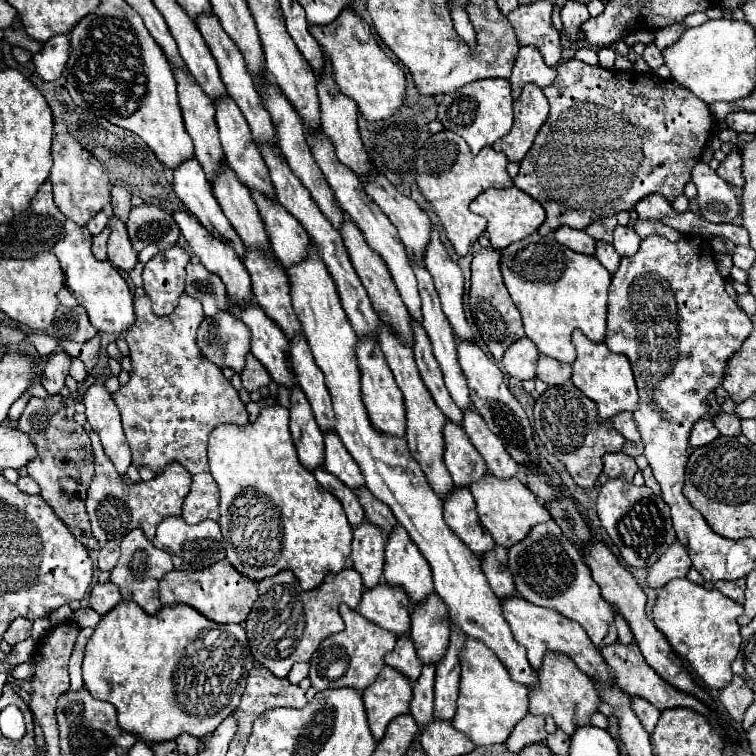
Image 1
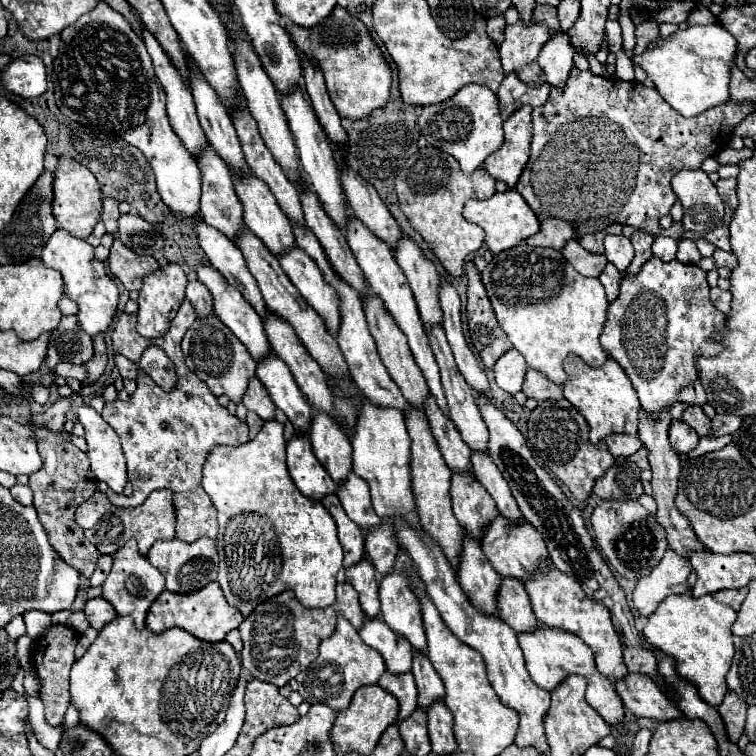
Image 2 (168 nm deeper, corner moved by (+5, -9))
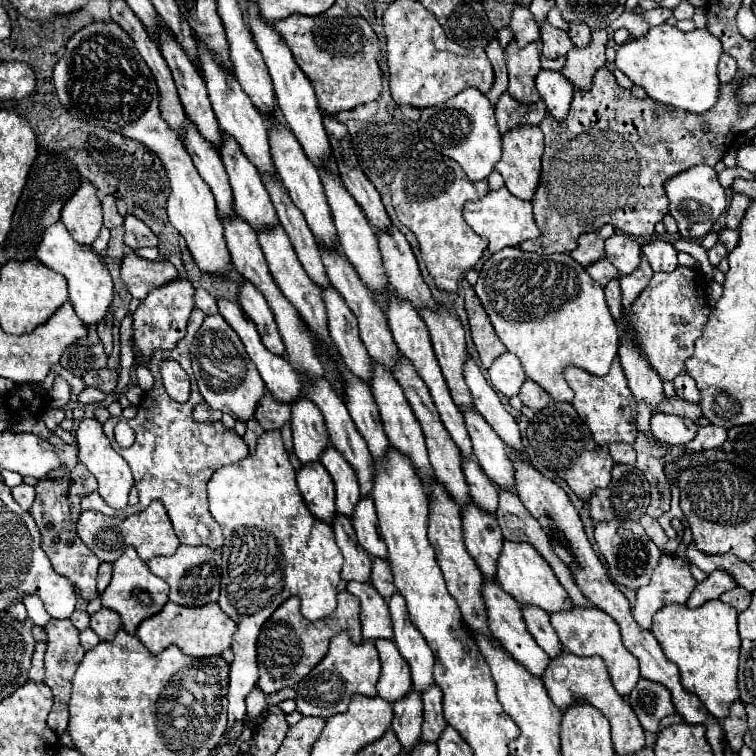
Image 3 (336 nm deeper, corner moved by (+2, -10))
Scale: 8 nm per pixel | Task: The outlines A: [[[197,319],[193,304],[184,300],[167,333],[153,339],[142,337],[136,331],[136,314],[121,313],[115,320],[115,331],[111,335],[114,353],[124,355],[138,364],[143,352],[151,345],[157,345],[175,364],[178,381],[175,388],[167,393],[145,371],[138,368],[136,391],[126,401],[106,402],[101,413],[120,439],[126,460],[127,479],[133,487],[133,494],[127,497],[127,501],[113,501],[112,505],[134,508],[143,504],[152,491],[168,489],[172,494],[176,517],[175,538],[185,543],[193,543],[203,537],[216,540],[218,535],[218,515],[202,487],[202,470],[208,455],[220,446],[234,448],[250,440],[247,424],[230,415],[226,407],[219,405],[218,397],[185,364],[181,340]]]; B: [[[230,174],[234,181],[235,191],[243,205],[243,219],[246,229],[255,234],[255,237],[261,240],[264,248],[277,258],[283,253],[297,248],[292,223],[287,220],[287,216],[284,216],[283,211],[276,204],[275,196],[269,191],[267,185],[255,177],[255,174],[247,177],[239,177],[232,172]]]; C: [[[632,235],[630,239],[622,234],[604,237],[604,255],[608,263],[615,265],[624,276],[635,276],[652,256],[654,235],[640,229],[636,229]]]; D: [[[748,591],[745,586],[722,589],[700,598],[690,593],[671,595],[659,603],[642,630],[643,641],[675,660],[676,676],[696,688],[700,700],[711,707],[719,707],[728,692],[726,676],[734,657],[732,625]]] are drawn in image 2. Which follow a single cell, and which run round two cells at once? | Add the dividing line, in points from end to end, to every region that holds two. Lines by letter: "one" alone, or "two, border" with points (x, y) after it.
A: one
B: one
C: two, border (630, 239), (633, 255), (623, 272)
D: two, border (712, 594), (718, 602), (728, 604), (737, 612)

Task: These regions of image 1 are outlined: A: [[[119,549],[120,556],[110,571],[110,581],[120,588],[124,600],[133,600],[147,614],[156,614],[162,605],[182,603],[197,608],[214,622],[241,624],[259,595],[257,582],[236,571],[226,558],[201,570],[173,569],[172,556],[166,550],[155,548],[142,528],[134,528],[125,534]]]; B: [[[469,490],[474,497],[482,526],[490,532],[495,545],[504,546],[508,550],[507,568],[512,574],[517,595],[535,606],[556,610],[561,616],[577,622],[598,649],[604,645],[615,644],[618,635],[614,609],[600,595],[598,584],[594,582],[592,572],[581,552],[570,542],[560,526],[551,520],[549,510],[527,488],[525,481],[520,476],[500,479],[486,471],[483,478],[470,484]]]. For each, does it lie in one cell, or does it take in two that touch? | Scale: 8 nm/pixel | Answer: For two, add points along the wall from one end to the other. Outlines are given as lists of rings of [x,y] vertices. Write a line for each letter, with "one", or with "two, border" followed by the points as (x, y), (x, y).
A: two, border (173, 569), (158, 582), (158, 599), (163, 604)
B: two, border (550, 519), (536, 523), (525, 536), (507, 549)

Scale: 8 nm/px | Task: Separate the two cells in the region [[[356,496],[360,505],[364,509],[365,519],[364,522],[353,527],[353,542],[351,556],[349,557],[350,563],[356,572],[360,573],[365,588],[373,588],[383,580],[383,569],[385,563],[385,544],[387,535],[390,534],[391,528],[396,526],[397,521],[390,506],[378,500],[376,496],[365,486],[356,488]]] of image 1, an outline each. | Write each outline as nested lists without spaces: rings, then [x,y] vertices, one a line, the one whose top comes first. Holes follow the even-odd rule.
[[[365,486],[356,488],[356,496],[360,505],[364,509],[365,519],[377,524],[385,535],[389,535],[391,528],[396,526],[397,521],[390,506],[384,504],[384,502],[378,500],[376,496],[372,495],[372,492]]]
[[[369,520],[353,527],[350,563],[360,573],[365,588],[373,588],[383,580],[385,563],[385,532]]]

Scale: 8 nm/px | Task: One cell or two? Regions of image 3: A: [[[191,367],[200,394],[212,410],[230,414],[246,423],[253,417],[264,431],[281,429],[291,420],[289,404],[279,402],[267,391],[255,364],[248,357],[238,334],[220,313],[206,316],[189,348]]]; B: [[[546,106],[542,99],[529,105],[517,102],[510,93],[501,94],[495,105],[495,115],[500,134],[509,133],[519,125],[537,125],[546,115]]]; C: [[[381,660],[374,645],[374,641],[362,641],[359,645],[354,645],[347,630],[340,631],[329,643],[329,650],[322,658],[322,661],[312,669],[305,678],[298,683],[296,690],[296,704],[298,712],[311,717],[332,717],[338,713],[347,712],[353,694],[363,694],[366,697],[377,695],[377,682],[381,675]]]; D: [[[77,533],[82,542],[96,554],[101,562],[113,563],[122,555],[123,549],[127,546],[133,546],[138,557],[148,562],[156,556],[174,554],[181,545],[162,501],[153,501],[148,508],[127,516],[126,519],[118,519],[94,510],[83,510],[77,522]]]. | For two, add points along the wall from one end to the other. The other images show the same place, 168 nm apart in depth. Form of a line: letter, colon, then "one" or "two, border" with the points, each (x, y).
A: two, border (266, 390), (255, 405), (254, 416)
B: one
C: one
D: one

